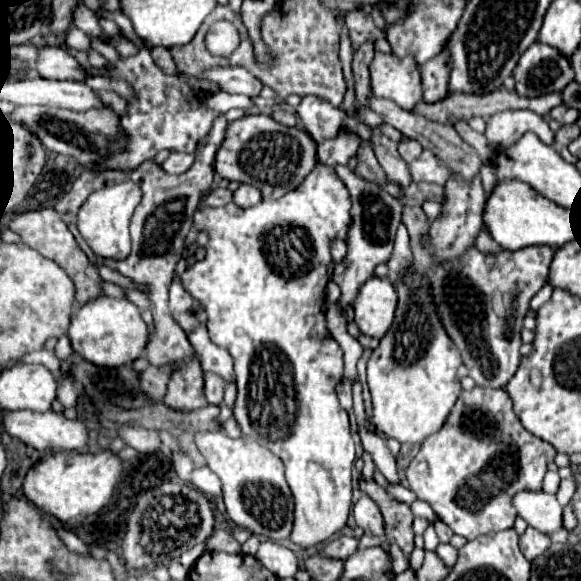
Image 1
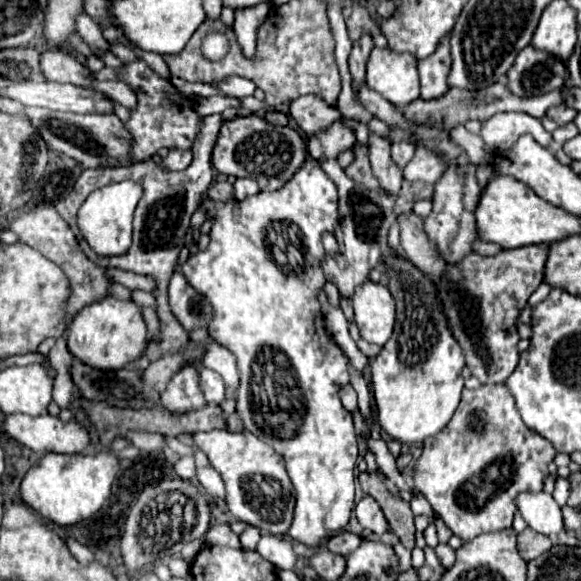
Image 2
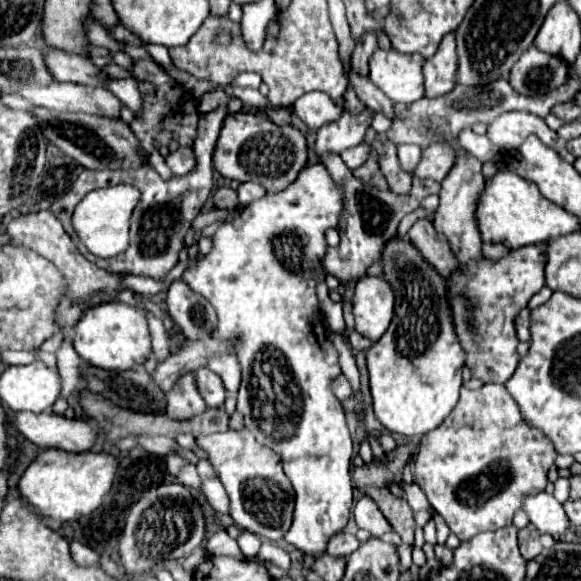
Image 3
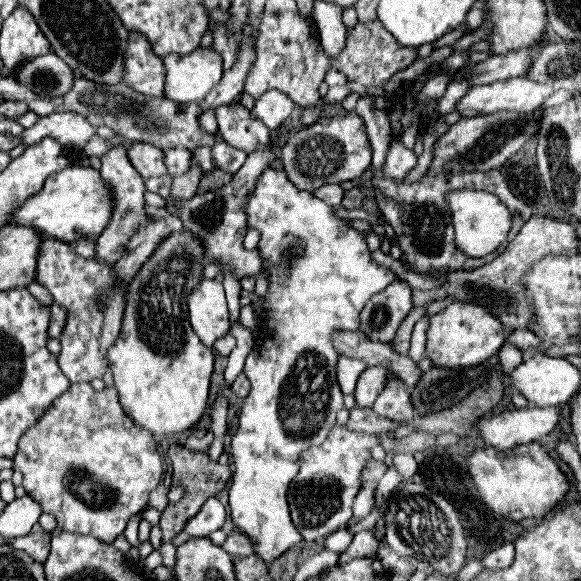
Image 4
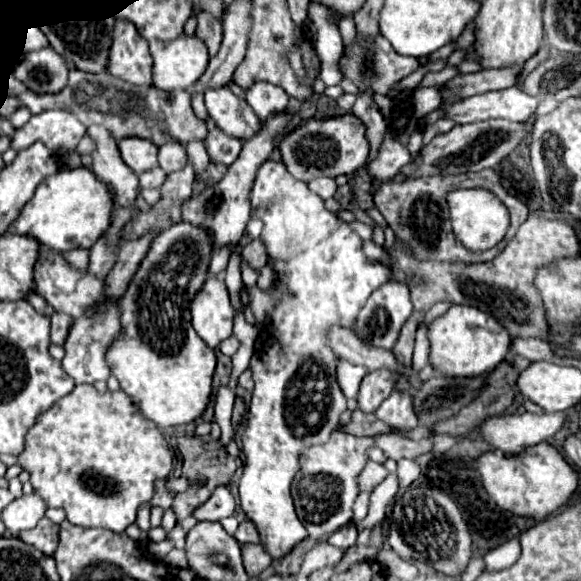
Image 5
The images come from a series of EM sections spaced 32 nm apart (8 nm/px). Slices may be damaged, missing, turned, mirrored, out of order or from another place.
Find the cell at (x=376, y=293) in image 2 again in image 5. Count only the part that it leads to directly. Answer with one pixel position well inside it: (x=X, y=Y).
(x=212, y=314)

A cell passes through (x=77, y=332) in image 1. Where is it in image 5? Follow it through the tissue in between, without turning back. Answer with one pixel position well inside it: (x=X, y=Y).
(x=466, y=344)

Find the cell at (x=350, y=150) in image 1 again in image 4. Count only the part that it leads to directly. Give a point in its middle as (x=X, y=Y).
(x=236, y=128)

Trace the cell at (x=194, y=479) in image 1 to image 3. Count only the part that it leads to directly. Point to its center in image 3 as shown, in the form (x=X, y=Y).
(x=212, y=486)

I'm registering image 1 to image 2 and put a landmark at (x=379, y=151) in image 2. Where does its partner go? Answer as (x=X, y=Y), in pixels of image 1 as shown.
(x=387, y=151)

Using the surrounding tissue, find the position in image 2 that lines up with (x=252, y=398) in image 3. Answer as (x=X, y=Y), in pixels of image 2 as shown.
(x=254, y=397)

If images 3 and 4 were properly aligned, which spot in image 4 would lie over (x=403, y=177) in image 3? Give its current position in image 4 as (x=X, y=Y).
(x=180, y=179)

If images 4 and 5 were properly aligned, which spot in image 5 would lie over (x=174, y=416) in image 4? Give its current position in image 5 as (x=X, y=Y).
(x=180, y=414)

